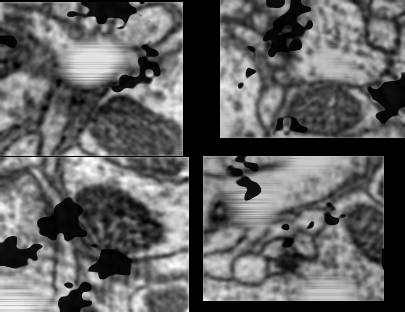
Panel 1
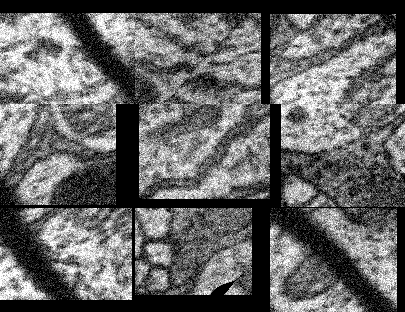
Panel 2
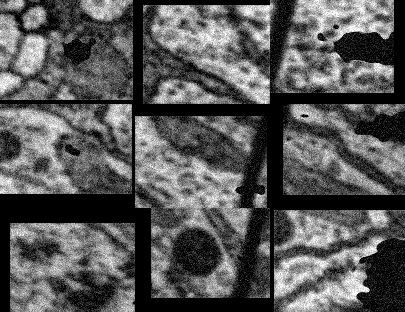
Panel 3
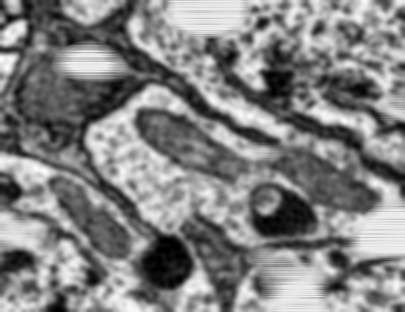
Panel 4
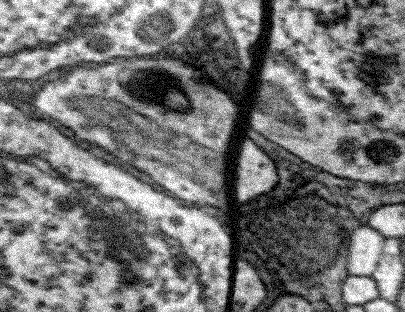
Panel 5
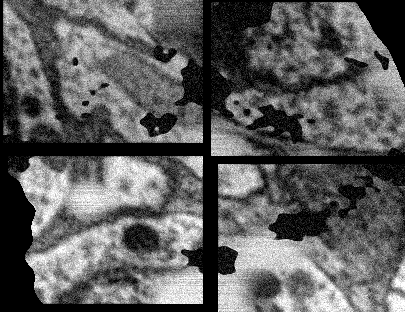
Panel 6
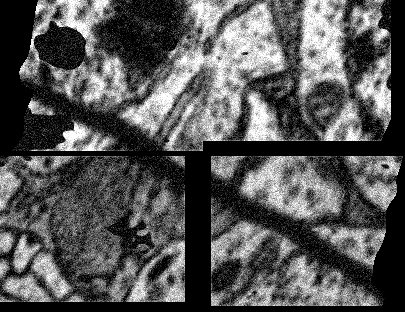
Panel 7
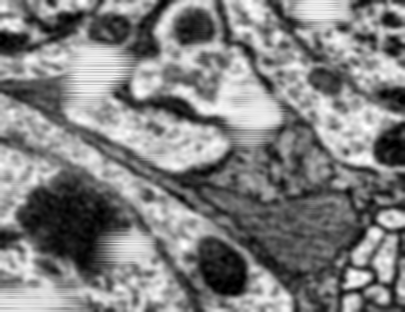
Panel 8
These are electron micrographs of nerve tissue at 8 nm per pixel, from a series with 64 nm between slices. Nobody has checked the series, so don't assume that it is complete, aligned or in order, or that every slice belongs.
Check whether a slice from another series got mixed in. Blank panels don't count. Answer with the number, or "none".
1

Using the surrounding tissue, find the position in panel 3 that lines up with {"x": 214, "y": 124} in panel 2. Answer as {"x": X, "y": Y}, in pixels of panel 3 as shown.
{"x": 368, "y": 190}

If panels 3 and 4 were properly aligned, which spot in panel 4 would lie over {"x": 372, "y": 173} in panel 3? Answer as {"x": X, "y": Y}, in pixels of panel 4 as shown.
{"x": 390, "y": 168}

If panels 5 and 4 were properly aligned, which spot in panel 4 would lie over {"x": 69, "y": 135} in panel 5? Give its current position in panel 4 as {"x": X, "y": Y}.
{"x": 362, "y": 160}

